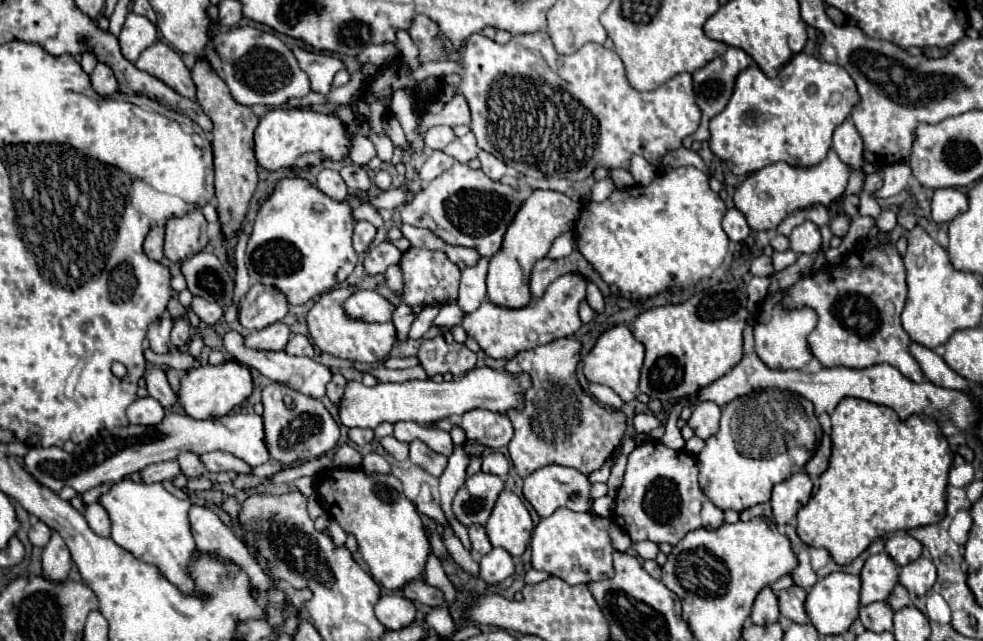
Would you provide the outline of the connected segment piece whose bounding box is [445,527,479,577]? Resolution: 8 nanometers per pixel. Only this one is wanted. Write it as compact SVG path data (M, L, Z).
M445 527L445 547L451 555L451 559L469 575L479 577L479 563L471 557L471 553L461 545L461 541L455 537L451 527Z

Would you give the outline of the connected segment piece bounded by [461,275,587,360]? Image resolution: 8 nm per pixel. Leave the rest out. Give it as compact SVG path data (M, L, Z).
M565 275L553 281L545 295L523 309L503 309L485 301L477 311L467 313L461 327L465 329L467 337L475 339L479 347L494 359L511 359L521 353L535 349L539 345L551 343L561 337L571 337L581 327L577 309L579 303L585 299L585 279L581 275Z

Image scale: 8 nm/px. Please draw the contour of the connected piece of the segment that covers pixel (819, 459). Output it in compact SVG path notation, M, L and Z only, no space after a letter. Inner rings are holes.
M823 433L817 449L813 451L811 459L809 459L807 465L805 465L805 471L807 471L811 477L819 477L819 475L827 469L829 457L831 457L831 439L829 439L827 433Z

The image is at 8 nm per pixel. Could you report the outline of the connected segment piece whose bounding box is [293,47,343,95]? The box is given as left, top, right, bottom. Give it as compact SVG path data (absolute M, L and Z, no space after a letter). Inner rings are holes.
M295 47L293 53L299 61L299 67L307 73L311 81L311 91L327 95L331 91L333 75L343 69L343 63L329 53L315 53L315 51L299 49L299 47Z

